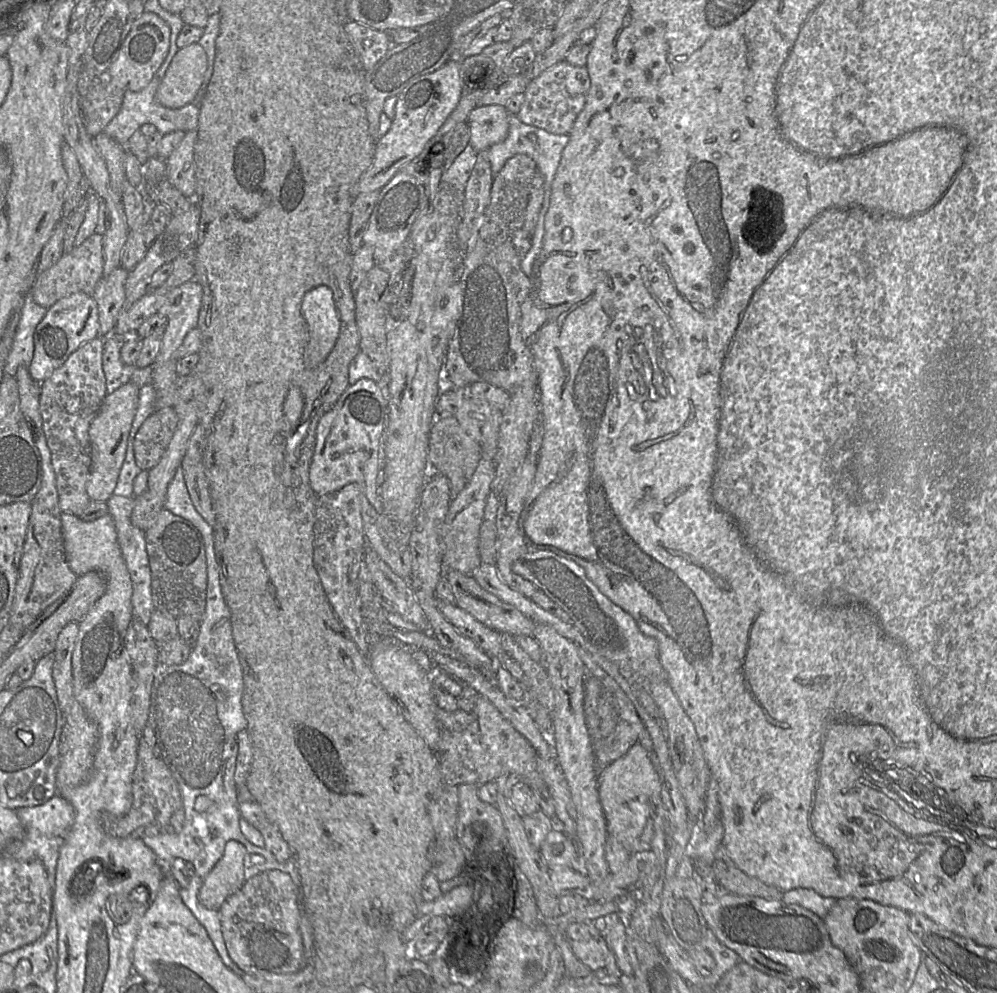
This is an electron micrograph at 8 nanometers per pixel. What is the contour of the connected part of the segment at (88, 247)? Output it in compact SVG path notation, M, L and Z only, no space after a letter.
M94 232L82 244L75 246L68 253L63 253L52 267L37 274L31 290L33 299L48 309L58 300L71 294L78 292L93 294L96 284L103 277L103 268L103 235Z

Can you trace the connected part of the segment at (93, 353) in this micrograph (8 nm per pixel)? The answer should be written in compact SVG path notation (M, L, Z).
M96 337L75 350L62 366L41 383L40 413L51 451L62 512L80 516L90 503L86 483L91 470L89 427L107 395L102 365L104 339Z

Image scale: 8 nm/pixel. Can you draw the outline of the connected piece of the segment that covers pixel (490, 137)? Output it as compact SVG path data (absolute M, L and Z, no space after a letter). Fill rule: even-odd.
M503 105L475 107L468 116L470 144L477 153L503 141L509 131L509 111Z

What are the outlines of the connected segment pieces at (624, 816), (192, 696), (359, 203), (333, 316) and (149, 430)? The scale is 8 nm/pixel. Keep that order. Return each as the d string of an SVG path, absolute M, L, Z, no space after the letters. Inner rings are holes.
M640 743L606 768L598 768L598 794L608 836L621 843L630 855L650 850L650 845L642 845L640 837L648 820L656 814L661 798L661 780L648 752Z
M179 467L169 483L164 509L190 521L201 532L206 551L207 562L207 589L206 608L203 618L200 621L200 631L195 646L191 649L188 659L179 665L157 665L150 694L150 706L147 724L149 724L156 737L156 743L160 749L160 758L166 764L179 787L182 806L184 811L184 822L179 833L168 833L162 831L155 836L143 838L144 844L149 847L161 863L170 863L175 858L181 858L185 862L191 862L195 873L189 879L184 888L179 888L180 897L184 905L190 910L195 919L206 930L208 937L213 943L222 962L235 974L243 975L241 970L230 958L222 936L219 911L211 910L203 906L198 900L198 891L206 877L215 864L221 859L225 845L230 840L235 840L245 847L243 859L244 878L248 880L253 876L268 870L280 870L288 873L298 887L298 904L300 894L300 876L297 863L291 856L286 862L278 862L275 857L264 847L258 847L249 842L239 828L240 813L237 802L237 787L234 781L234 772L237 757L237 733L247 728L247 720L242 709L242 694L244 682L242 668L239 662L235 647L230 610L222 595L218 565L214 552L214 531L205 519L197 512L190 498L182 468ZM199 796L205 796L211 800L212 805L204 812L196 811L194 804Z
M380 191L362 193L353 199L349 226L349 243L353 255L363 244L363 236L367 230L370 216L379 198Z
M325 285L312 288L304 296L302 315L306 321L309 335L303 360L308 369L314 369L318 367L332 351L340 332L340 318L331 289Z
M174 407L156 409L141 425L134 438L134 457L137 466L150 471L167 450L178 424Z

